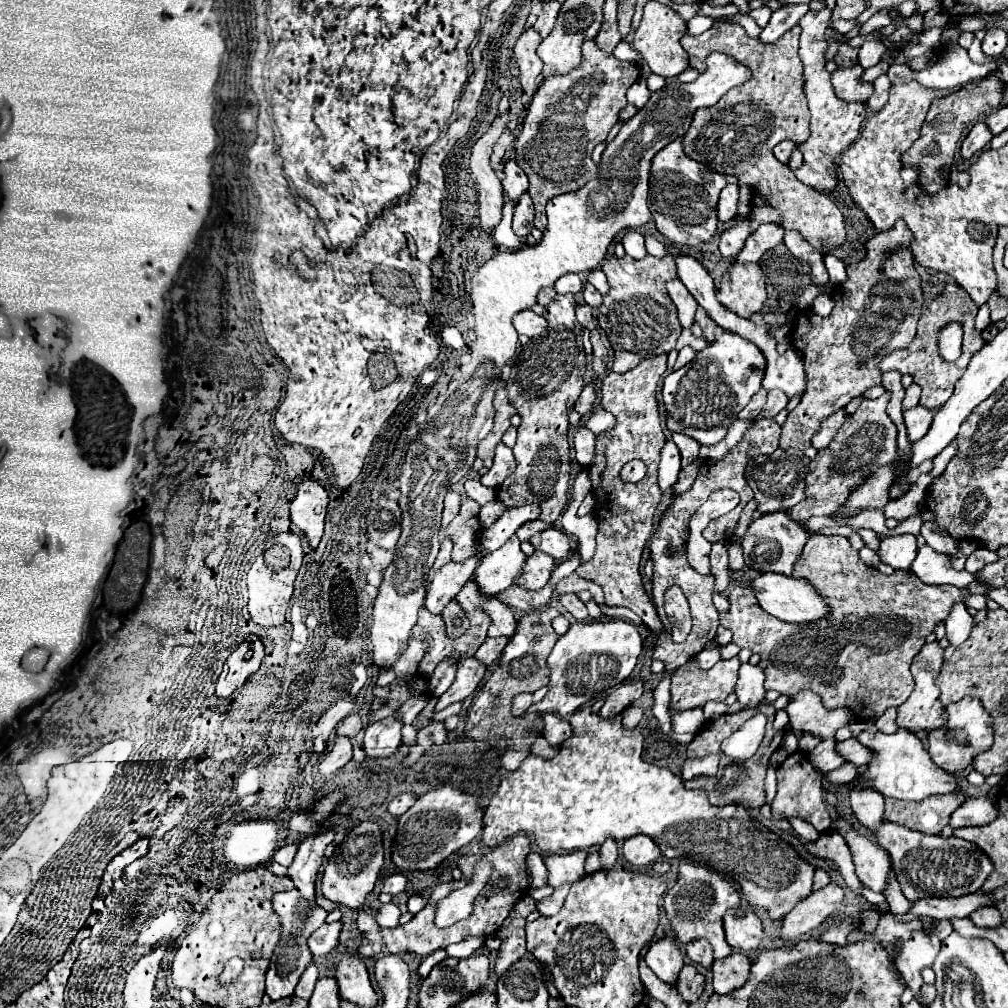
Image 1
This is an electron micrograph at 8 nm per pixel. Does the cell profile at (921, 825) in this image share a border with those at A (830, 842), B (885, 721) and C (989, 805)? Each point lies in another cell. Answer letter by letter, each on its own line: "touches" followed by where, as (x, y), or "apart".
A: apart
B: apart
C: touches (955, 810)

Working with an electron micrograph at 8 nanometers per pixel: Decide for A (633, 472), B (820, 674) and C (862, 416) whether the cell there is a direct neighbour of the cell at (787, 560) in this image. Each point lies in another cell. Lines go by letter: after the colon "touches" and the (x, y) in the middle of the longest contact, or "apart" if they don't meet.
A: apart
B: touches (800, 555)
C: touches (791, 517)

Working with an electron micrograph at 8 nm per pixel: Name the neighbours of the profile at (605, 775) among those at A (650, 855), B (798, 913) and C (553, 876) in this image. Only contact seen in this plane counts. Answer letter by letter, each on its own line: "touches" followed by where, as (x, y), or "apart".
A: touches (646, 836)
B: touches (798, 903)
C: touches (569, 851)

